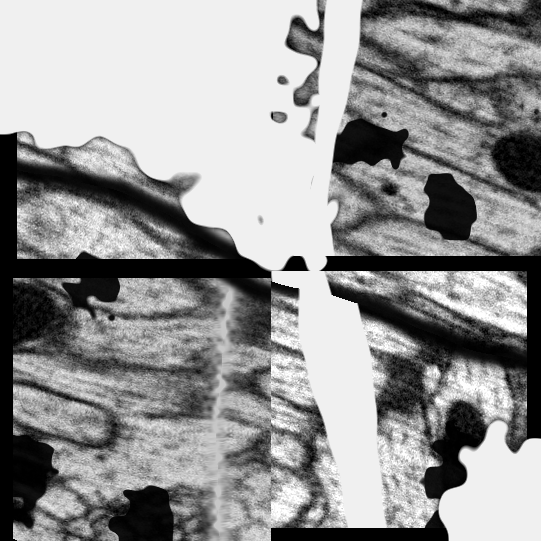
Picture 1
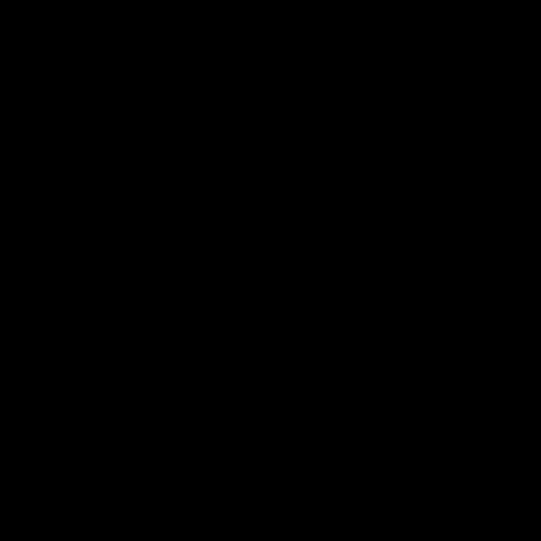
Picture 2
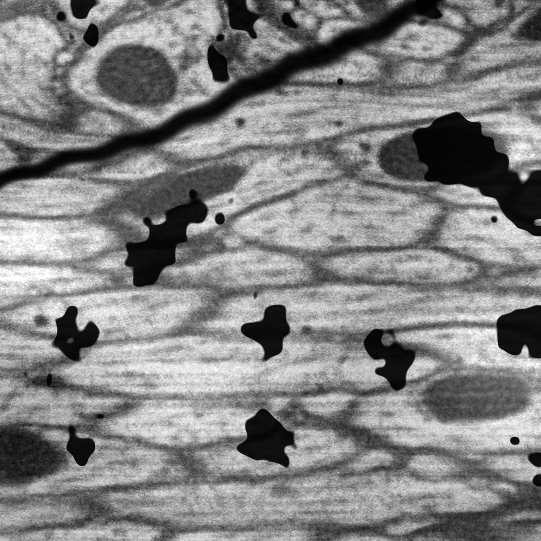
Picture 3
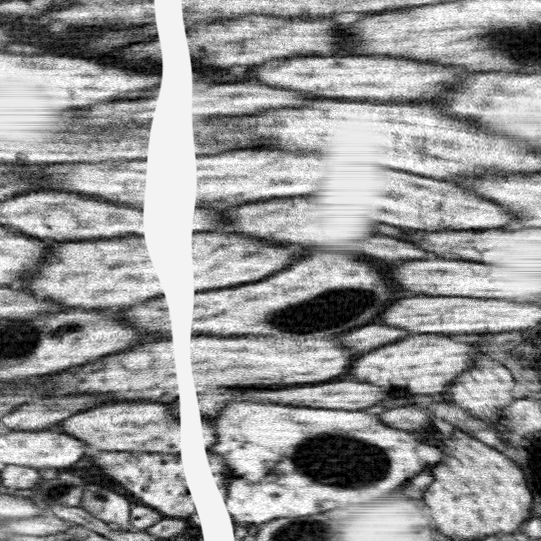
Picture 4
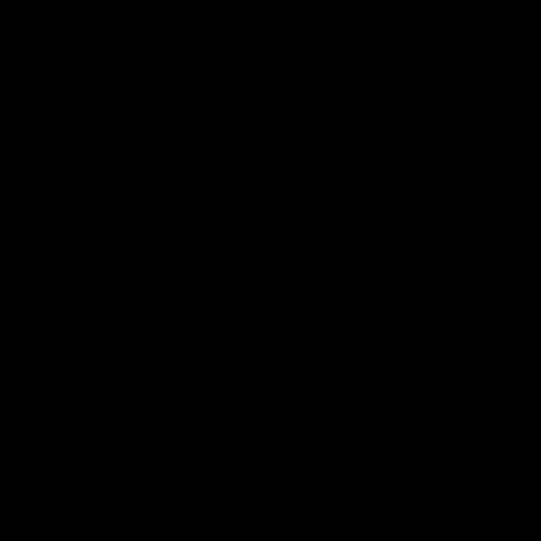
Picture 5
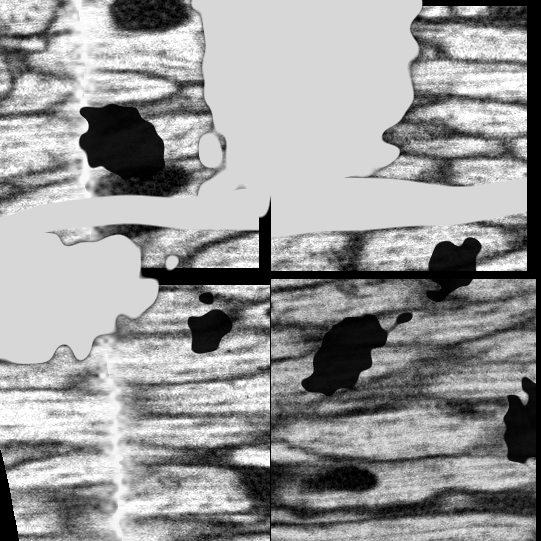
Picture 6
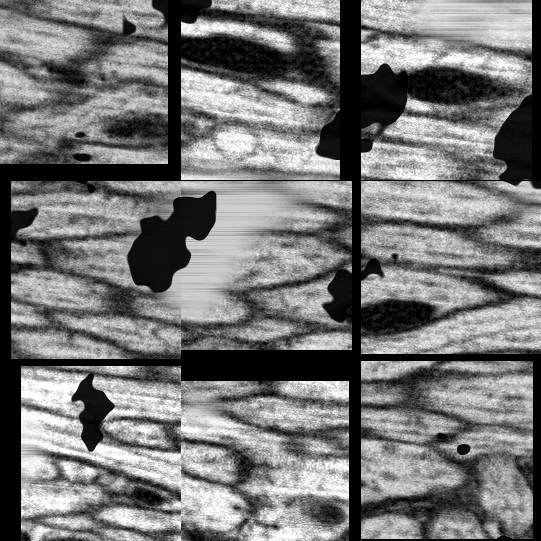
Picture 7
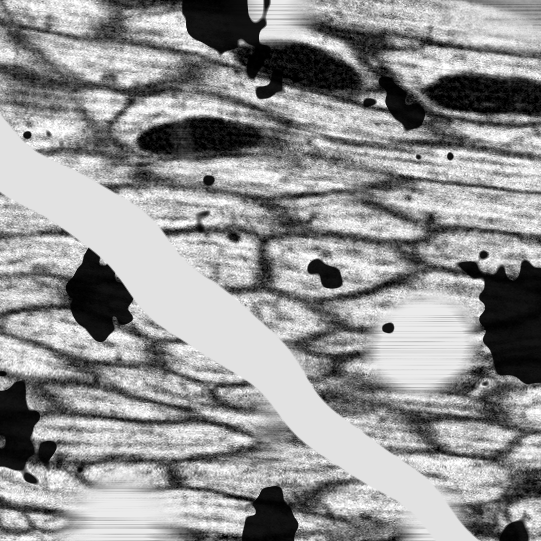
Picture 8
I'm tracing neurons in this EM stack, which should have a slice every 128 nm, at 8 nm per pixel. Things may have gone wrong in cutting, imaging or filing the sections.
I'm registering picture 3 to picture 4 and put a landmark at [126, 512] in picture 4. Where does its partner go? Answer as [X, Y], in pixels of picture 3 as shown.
[313, 27]

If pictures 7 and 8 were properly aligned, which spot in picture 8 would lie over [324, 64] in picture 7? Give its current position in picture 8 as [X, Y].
[364, 74]

